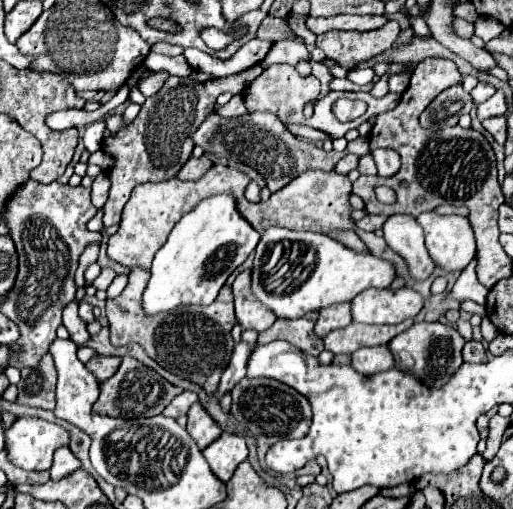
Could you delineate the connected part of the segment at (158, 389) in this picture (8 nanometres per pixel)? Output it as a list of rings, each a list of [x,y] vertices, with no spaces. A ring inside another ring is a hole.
[[[124,355],[120,369],[100,385],[100,397],[94,403],[92,411],[98,415],[108,417],[120,417],[120,419],[138,419],[138,417],[154,417],[160,415],[162,409],[178,395],[182,393],[180,387],[168,383],[158,373],[136,361],[134,357]]]

